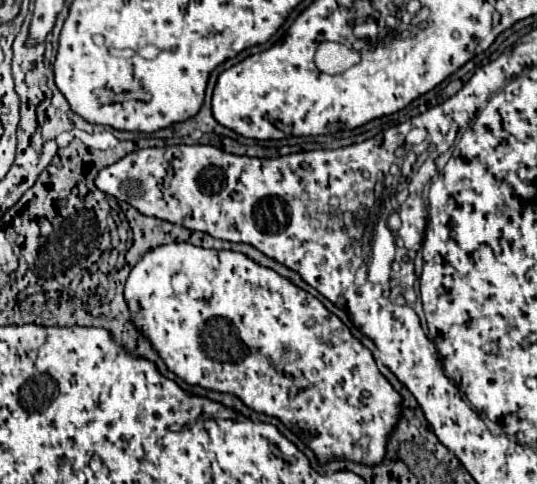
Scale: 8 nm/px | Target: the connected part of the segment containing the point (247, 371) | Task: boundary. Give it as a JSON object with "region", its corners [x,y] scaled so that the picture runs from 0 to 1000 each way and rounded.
{"region":[[[346,500],[302,504],[302,508],[272,517],[264,525],[261,541],[242,558],[242,570],[238,570],[235,595],[231,595],[231,620],[238,624],[238,640],[246,649],[246,665],[250,665],[253,682],[268,698],[276,698],[279,715],[291,723],[291,731],[298,731],[298,740],[313,756],[313,764],[324,769],[331,781],[339,781],[346,793],[443,818],[473,851],[495,855],[495,860],[514,860],[533,884],[555,893],[562,913],[574,926],[581,926],[581,934],[588,938],[596,959],[607,959],[626,946],[641,946],[641,950],[652,950],[663,959],[700,963],[700,955],[715,950],[715,930],[723,921],[723,888],[730,888],[730,880],[737,880],[737,864],[745,864],[745,822],[749,818],[708,773],[693,727],[667,698],[655,694],[652,678],[626,649],[618,649],[588,612],[555,595],[547,583],[521,570],[507,554],[484,550],[480,541],[469,541],[458,525],[432,521],[432,517],[384,517],[384,512],[346,504]]]}

